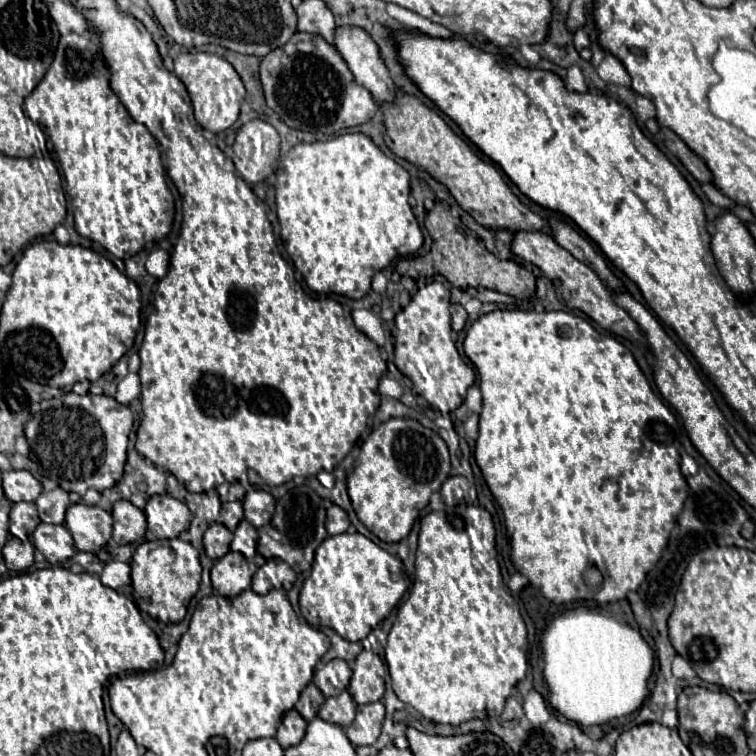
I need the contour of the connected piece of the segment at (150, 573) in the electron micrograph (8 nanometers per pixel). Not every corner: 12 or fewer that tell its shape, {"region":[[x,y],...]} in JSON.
{"region":[[179,537],[143,541],[133,601],[179,623],[201,583],[199,551]]}

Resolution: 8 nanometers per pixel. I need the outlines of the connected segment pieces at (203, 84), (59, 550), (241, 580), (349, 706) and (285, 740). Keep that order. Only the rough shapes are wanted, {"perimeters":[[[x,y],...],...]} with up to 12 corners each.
{"perimeters":[[[185,53],[175,75],[195,119],[219,133],[237,121],[245,87],[227,59]],[[41,523],[33,545],[49,563],[63,563],[75,553],[65,525]],[[229,551],[210,571],[213,589],[233,599],[257,567]],[[347,691],[327,697],[319,717],[349,727],[357,703]],[[295,709],[285,713],[275,739],[283,749],[299,743],[307,729]]]}

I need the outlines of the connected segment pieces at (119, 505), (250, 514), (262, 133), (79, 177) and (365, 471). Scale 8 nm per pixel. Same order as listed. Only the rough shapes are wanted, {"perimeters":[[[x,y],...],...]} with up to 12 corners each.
{"perimeters":[[[131,501],[113,505],[113,539],[119,545],[145,537],[147,519]],[[255,489],[245,495],[245,519],[263,527],[275,513],[275,499]],[[253,119],[235,137],[235,169],[247,183],[273,173],[279,133]],[[59,39],[24,111],[79,235],[117,259],[167,237],[155,137],[99,41]],[[415,419],[360,446],[347,491],[399,543],[441,489],[449,449]]]}

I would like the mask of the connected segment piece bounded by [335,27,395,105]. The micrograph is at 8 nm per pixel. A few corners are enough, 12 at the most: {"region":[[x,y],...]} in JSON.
{"region":[[337,27],[335,47],[379,105],[395,85],[359,27]]}

